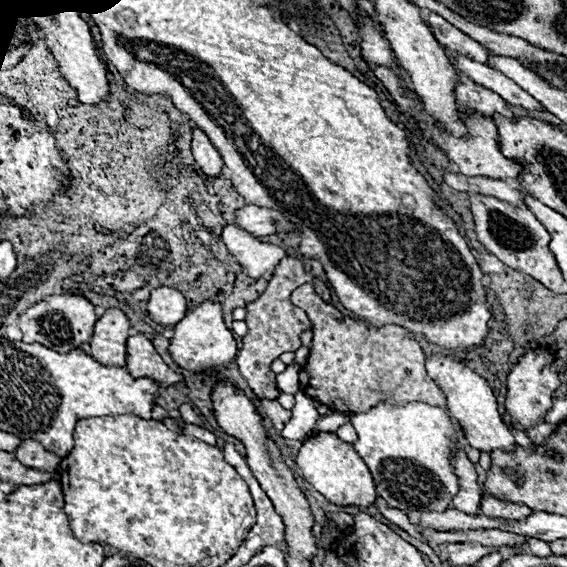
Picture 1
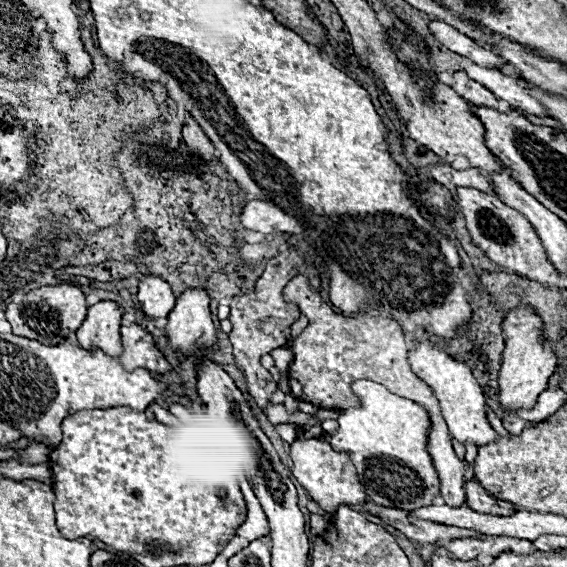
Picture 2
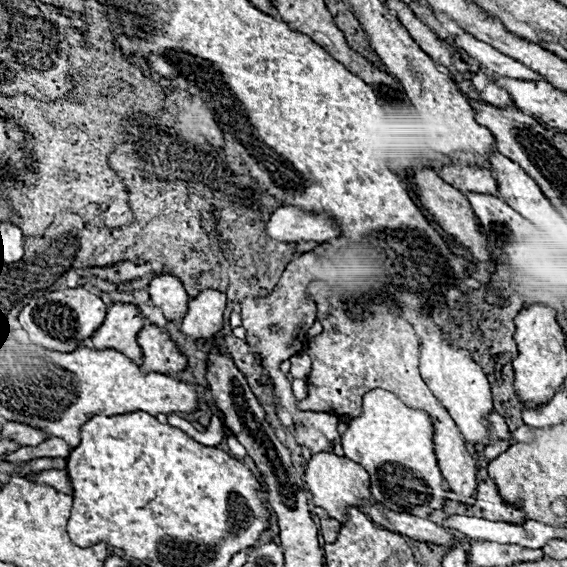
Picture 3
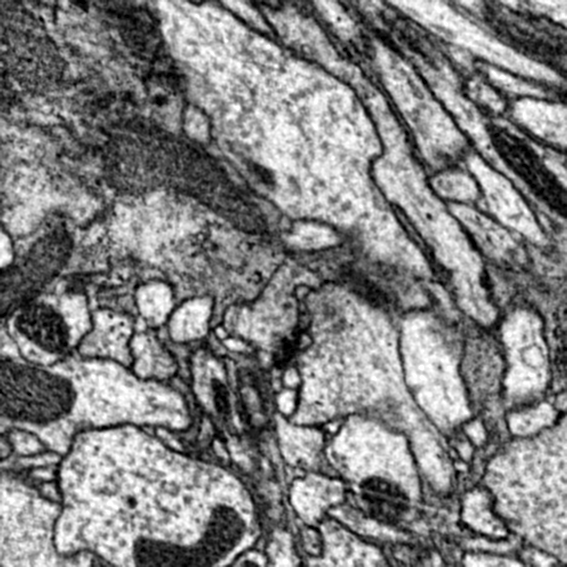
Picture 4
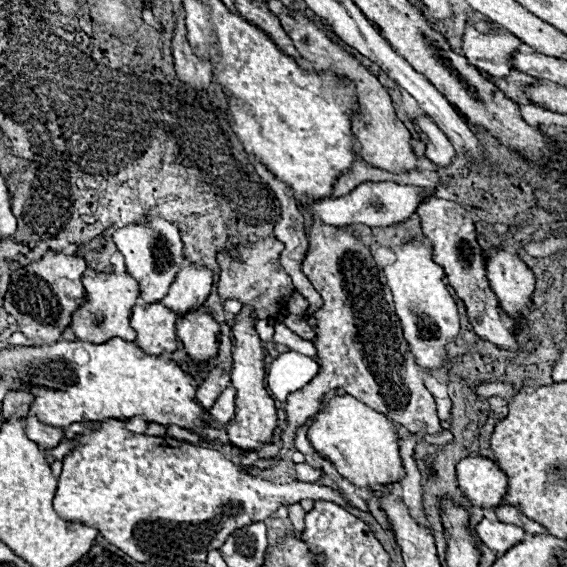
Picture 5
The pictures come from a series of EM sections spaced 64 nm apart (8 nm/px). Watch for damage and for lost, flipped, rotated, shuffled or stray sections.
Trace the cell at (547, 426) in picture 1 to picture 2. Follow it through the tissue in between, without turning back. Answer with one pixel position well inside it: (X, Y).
(514, 424)

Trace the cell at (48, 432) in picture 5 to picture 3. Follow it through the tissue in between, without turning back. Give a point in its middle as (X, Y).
(26, 437)

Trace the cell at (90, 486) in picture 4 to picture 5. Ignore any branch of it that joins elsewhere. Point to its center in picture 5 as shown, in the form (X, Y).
(151, 496)

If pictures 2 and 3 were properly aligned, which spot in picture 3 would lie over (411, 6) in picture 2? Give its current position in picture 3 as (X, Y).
(428, 14)

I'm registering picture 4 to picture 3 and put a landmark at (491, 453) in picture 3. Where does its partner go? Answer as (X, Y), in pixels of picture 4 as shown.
(478, 467)

